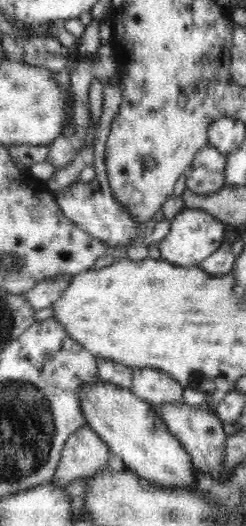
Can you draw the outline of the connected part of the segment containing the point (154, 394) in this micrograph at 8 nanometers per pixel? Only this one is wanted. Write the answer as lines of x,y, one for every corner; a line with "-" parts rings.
133,369
131,390
138,398
152,402
156,409
162,404
184,402
182,385
156,369

